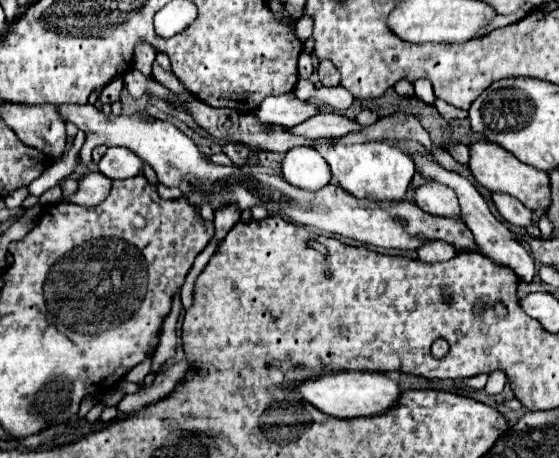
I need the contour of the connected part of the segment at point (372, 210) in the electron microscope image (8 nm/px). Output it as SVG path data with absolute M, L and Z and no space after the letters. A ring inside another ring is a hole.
M62 103L58 105L58 115L66 121L66 123L74 123L78 129L86 131L90 137L86 137L84 147L80 149L80 161L84 167L88 167L92 163L90 151L96 145L106 143L108 147L128 147L132 153L136 153L140 159L144 159L158 175L158 181L164 183L166 187L178 187L184 193L184 199L194 205L196 209L200 209L204 203L208 203L214 211L222 209L222 207L230 207L234 205L238 211L252 211L254 207L264 207L270 215L280 215L284 219L290 219L294 223L300 225L310 225L314 229L326 231L326 233L334 233L334 235L342 235L342 237L350 237L362 243L370 243L376 247L384 247L384 249L418 249L424 241L432 241L432 239L442 239L446 243L452 243L456 247L456 251L468 251L474 249L478 251L476 243L472 243L472 233L466 227L460 227L460 223L452 223L450 219L440 219L434 215L428 215L426 211L422 211L420 207L416 207L414 203L408 201L392 201L392 203L376 203L370 199L356 199L348 193L344 193L342 187L336 185L326 185L320 191L300 191L298 187L292 187L290 183L286 183L280 175L266 175L266 173L244 173L240 167L234 165L220 165L214 161L208 161L196 147L196 143L184 135L182 131L178 131L172 123L168 121L144 121L138 115L120 115L120 117L104 117L102 111L98 111L94 105L70 105L70 103Z

